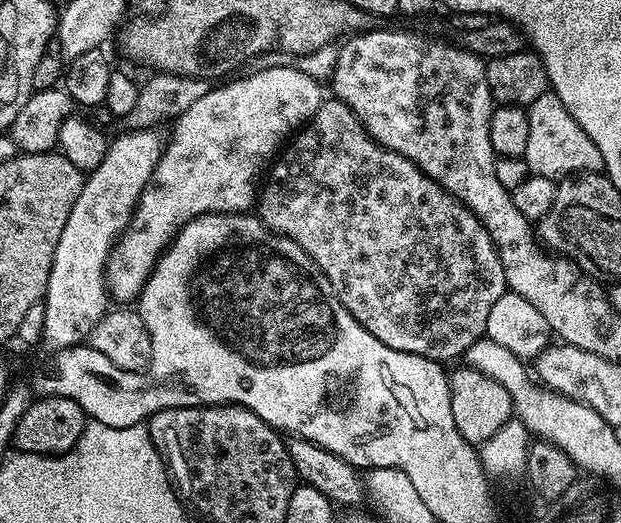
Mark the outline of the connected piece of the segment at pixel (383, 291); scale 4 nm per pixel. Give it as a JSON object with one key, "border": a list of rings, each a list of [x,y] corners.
{"border":[[[322,101],[315,116],[305,123],[300,133],[284,147],[283,153],[272,163],[264,179],[265,186],[263,182],[260,187],[259,201],[255,206],[262,226],[266,231],[282,238],[289,238],[299,248],[303,248],[303,252],[312,260],[314,266],[329,281],[335,296],[343,304],[343,308],[347,308],[347,312],[351,312],[353,319],[363,328],[367,328],[367,332],[371,332],[375,340],[383,340],[387,348],[395,348],[399,352],[411,352],[424,358],[438,360],[455,358],[459,354],[464,355],[471,344],[486,337],[487,315],[491,313],[495,300],[499,300],[499,296],[507,293],[505,269],[500,256],[497,255],[497,247],[493,245],[491,236],[483,228],[481,221],[458,198],[454,198],[438,182],[431,180],[414,162],[374,142],[362,129],[360,122],[345,102],[332,101]]]}

